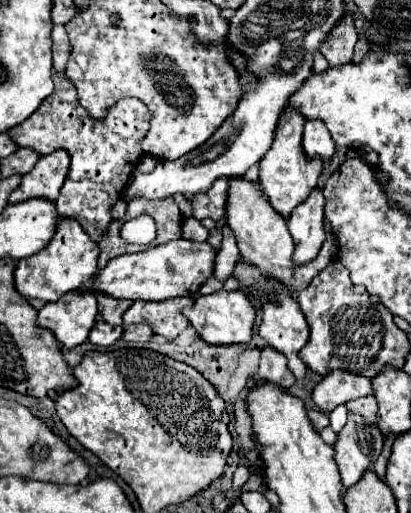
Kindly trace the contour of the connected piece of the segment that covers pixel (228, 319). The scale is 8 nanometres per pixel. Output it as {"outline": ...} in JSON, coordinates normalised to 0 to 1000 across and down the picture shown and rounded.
{"outline":[[[530,565],[511,577],[487,577],[467,600],[448,604],[448,616],[477,639],[482,655],[516,671],[516,674],[550,674],[550,671],[599,671],[613,659],[613,635],[623,620],[623,604],[613,600],[608,585],[584,569],[550,569]]]}

